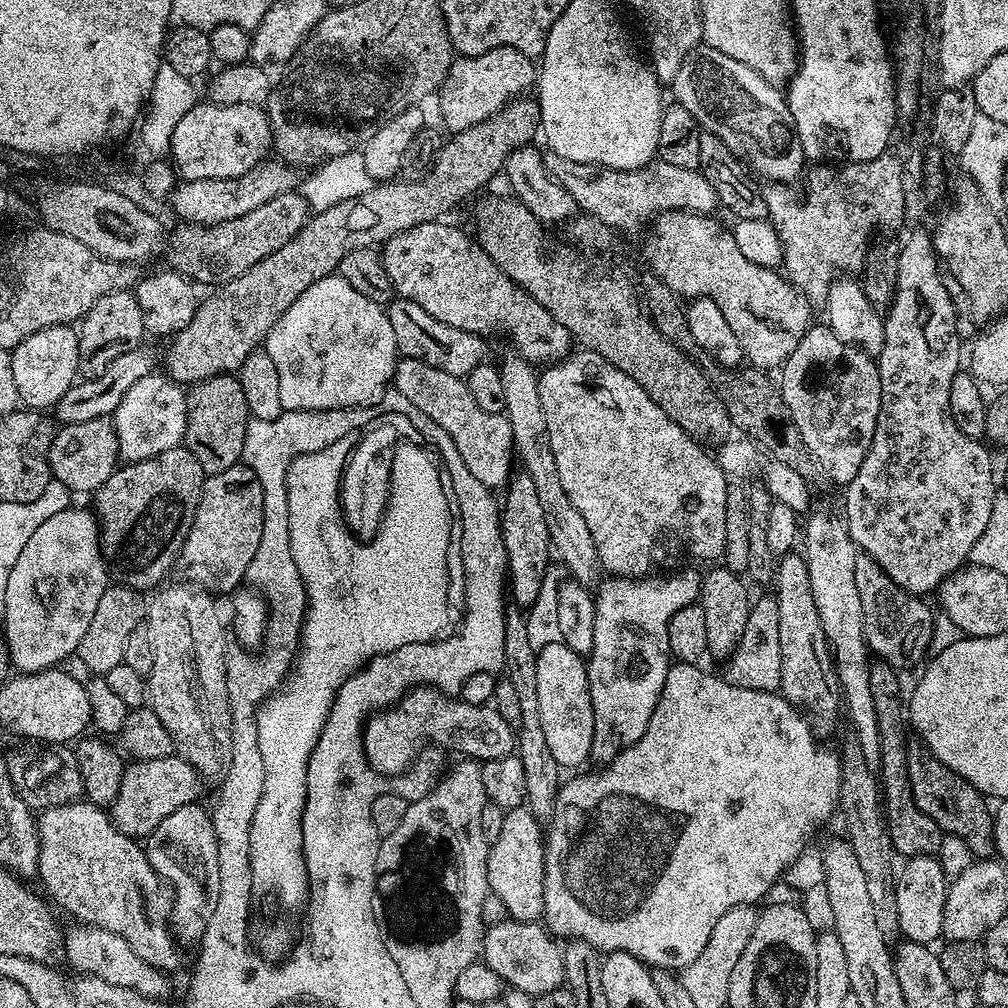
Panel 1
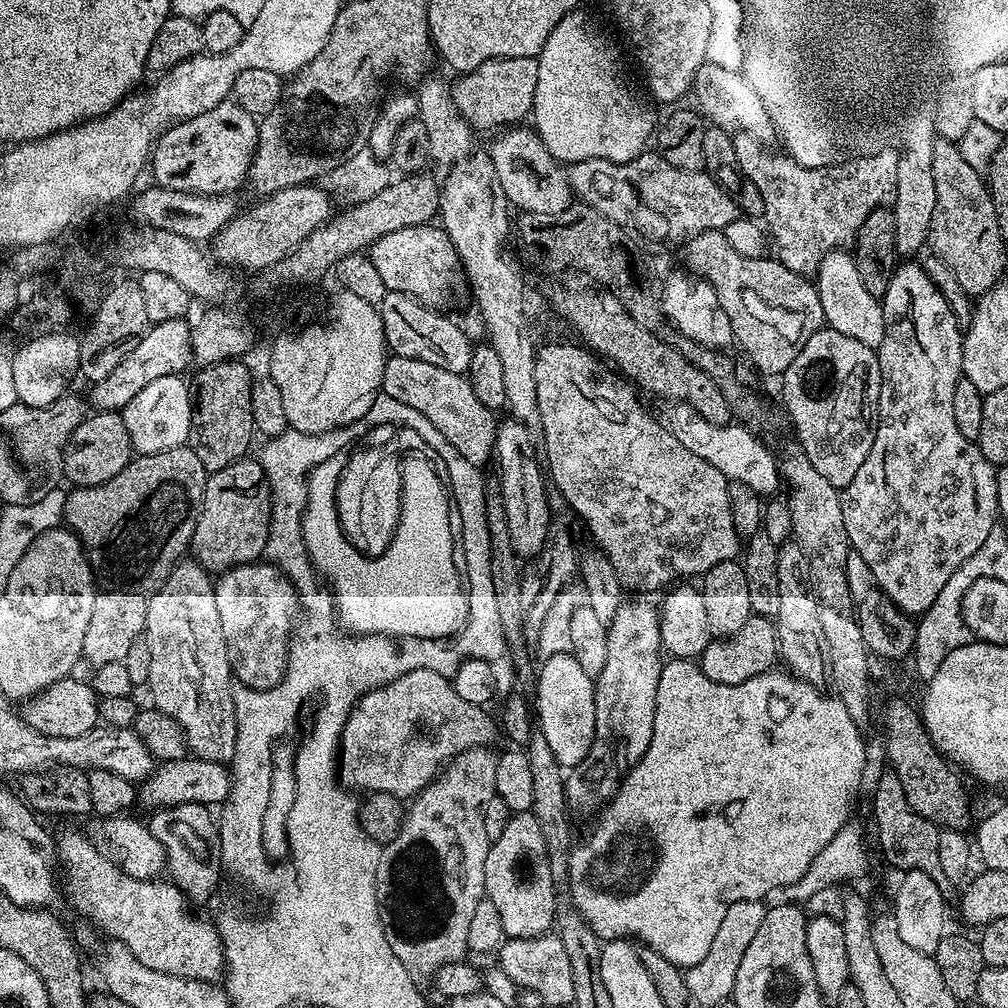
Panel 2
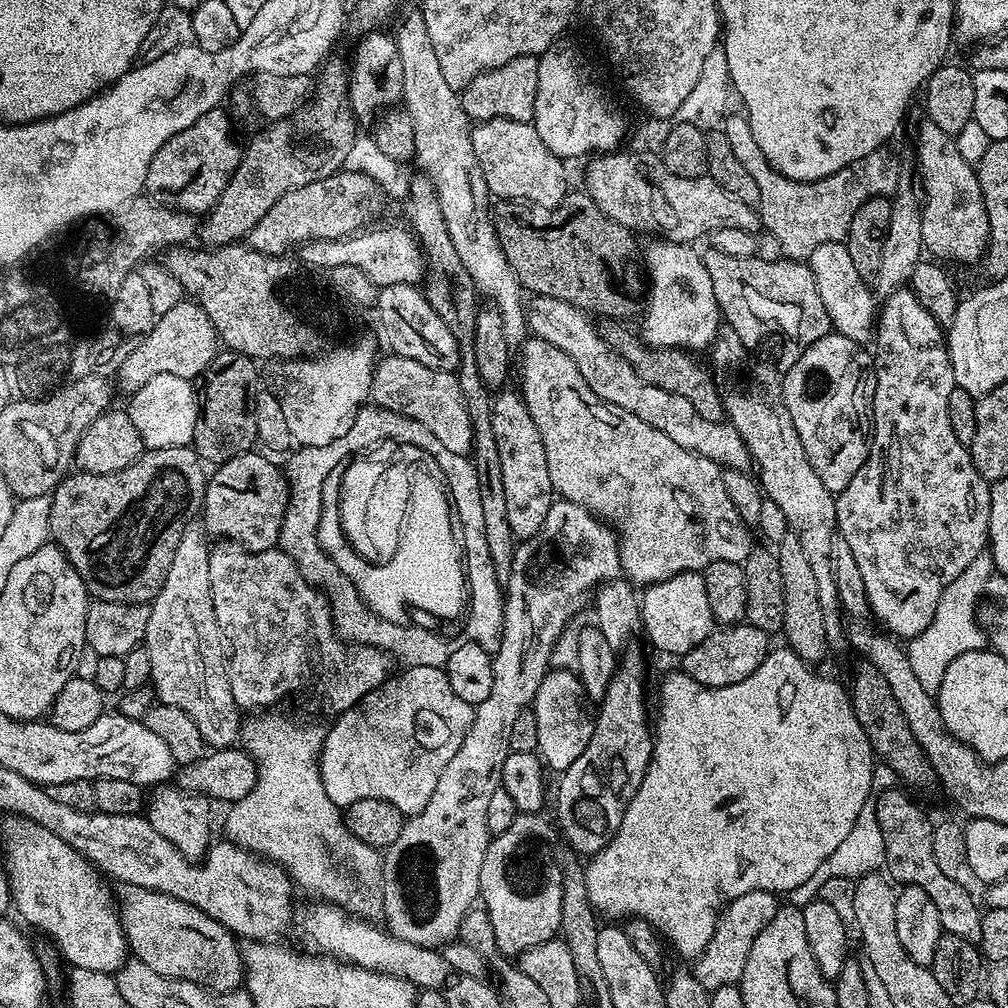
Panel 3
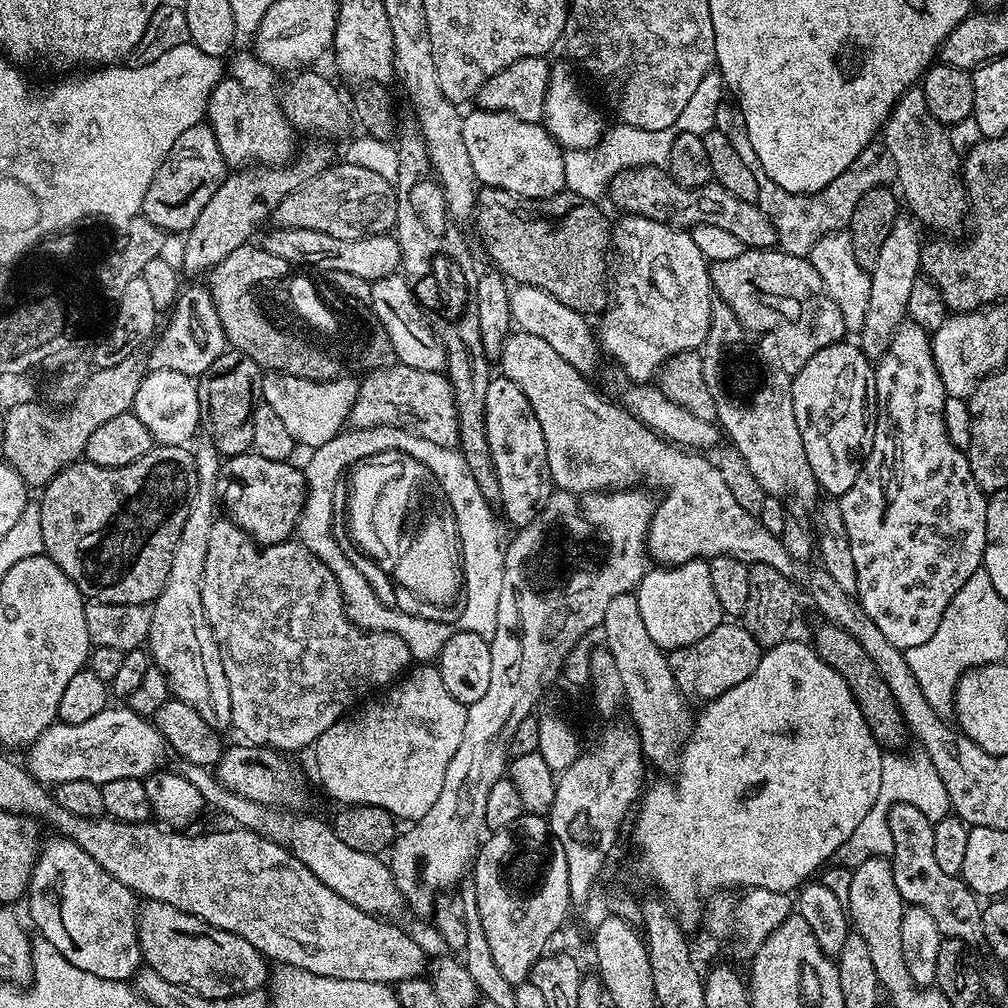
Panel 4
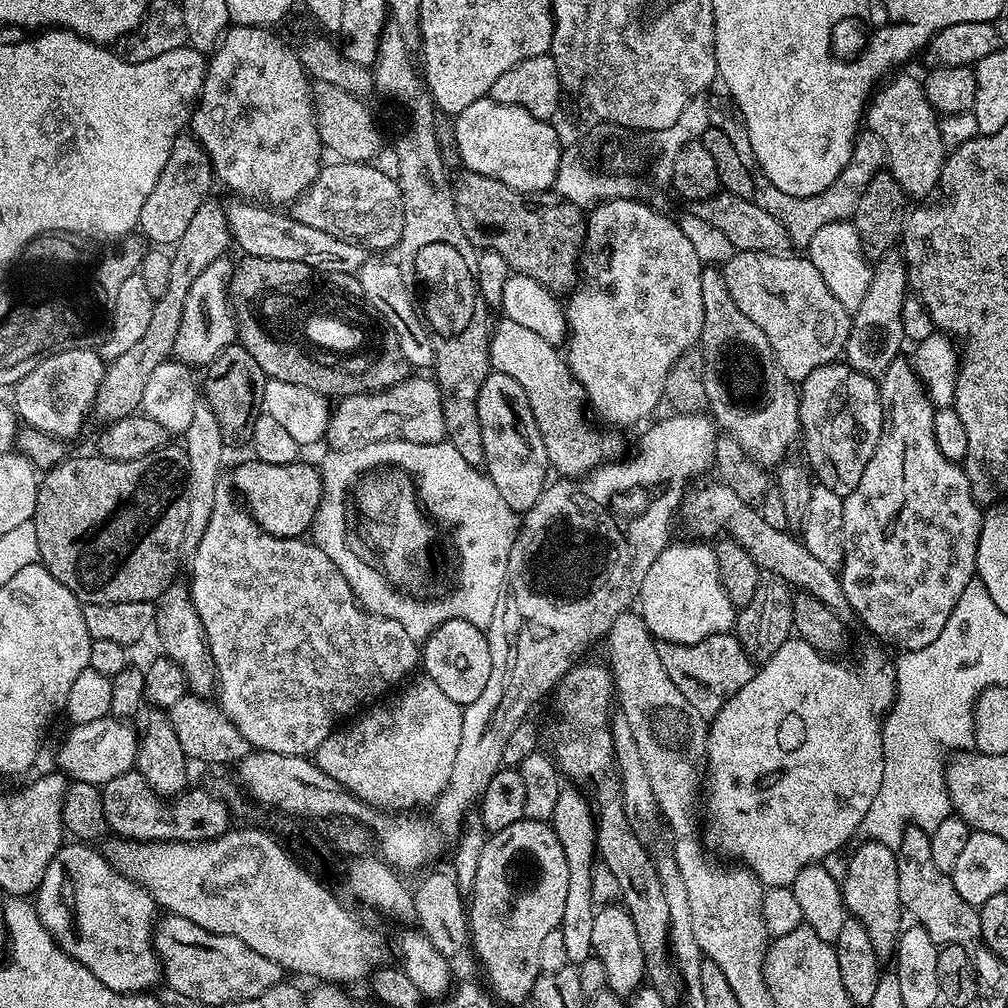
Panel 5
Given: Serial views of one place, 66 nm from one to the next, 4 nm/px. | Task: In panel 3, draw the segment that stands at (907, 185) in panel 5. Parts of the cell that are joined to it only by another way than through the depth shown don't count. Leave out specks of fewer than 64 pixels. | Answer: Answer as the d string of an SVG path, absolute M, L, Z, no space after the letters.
M930 119L921 120L916 132L916 168L920 171L918 188L922 193L924 247L940 262L953 260L956 264L976 264L980 260L981 263L988 251L991 230L976 168L958 150L953 133L938 130Z

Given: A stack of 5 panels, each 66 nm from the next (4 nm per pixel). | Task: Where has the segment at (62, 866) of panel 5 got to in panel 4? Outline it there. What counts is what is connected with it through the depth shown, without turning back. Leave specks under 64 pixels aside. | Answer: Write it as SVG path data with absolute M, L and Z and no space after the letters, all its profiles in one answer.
M52 838L40 849L36 865L32 868L32 876L28 879L28 916L32 924L37 928L39 935L70 966L78 966L78 970L86 970L86 974L98 974L98 978L107 980L131 981L142 967L140 955L140 939L138 938L138 897L130 891L114 874L106 874L82 846L78 846L72 840Z

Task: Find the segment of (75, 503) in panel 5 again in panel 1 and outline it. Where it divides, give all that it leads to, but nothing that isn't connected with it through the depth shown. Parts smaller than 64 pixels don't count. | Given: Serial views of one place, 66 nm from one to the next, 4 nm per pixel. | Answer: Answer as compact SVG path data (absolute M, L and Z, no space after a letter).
M183 446L166 450L154 458L139 460L133 464L125 463L110 474L104 485L95 493L94 499L100 507L99 519L102 521L102 547L105 561L121 576L127 587L137 592L147 593L147 588L156 590L165 583L164 575L177 563L180 547L190 534L194 514L198 510L200 495L204 489L206 473L198 466L198 458Z

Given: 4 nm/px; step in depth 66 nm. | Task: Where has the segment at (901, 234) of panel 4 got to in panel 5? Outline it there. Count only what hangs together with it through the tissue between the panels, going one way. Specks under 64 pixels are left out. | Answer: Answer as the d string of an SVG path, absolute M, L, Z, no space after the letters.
M890 251L875 261L870 278L870 290L866 290L862 306L858 306L858 310L851 313L850 334L846 338L846 346L842 353L843 359L854 370L879 378L901 355L900 347L906 344L902 326L902 302L909 292L908 271L904 265L904 257L899 251Z

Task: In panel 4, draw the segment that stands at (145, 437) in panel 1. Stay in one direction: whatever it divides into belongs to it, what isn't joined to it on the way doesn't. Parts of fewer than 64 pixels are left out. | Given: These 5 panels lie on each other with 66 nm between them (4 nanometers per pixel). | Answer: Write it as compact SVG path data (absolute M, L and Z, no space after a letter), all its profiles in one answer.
M151 370L144 375L141 385L138 386L131 411L143 426L146 426L157 445L179 448L191 445L196 427L201 427L202 424L200 389L197 381L175 370Z

